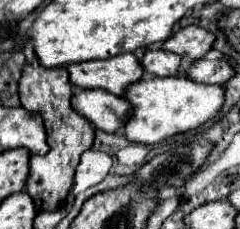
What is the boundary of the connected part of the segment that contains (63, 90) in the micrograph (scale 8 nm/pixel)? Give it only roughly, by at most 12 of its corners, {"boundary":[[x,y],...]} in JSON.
{"boundary":[[24,65],[20,103],[42,113],[50,151],[30,157],[26,191],[56,209],[94,127],[72,109],[66,67]]}

